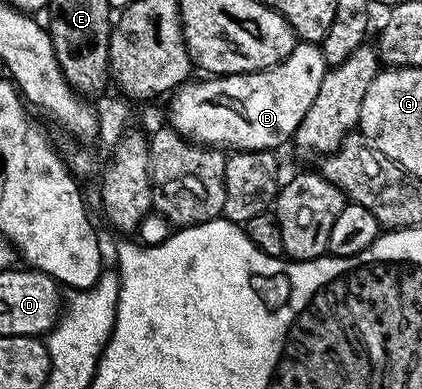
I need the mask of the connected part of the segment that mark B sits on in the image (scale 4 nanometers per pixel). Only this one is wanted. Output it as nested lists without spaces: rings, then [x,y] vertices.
[[[297,41],[290,56],[269,70],[204,76],[201,82],[185,82],[171,95],[170,125],[185,137],[217,148],[275,151],[276,146],[295,135],[329,69],[317,43]]]

